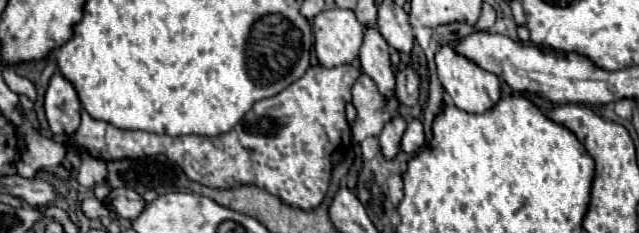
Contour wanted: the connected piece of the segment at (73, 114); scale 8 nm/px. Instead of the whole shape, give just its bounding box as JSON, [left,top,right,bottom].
[44,73,80,137]

